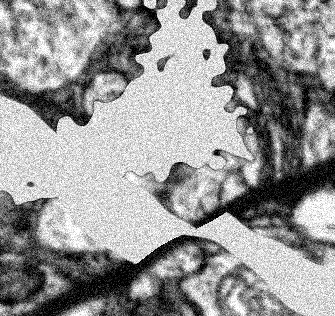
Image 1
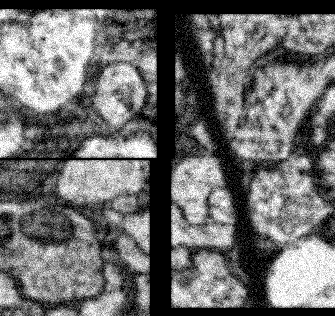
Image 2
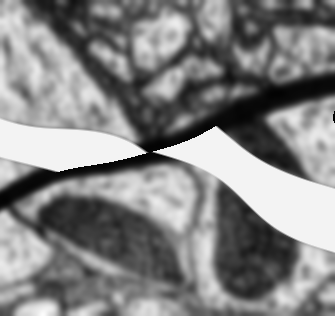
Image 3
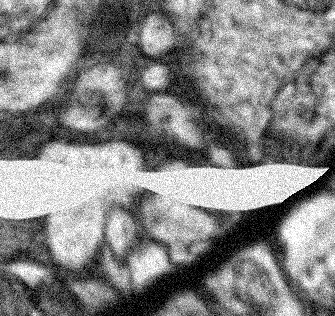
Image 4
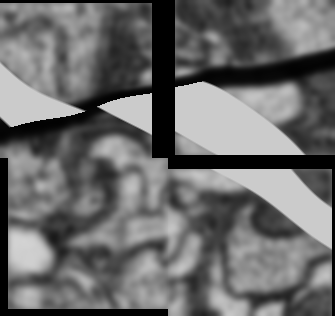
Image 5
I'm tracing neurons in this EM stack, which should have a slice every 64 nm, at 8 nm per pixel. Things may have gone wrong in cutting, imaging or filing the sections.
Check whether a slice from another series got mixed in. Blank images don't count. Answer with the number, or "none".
3

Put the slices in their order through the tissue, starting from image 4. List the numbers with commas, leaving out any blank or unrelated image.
4, 2, 5, 1

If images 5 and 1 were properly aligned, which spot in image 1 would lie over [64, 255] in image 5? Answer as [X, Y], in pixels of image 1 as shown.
[276, 216]

